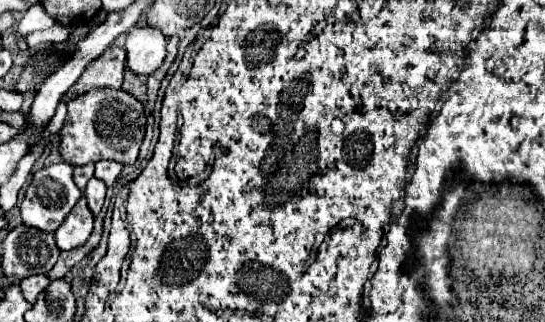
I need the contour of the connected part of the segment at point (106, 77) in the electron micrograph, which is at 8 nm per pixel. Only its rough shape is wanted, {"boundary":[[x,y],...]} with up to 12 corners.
{"boundary":[[111,45],[91,61],[65,101],[93,89],[119,89],[125,49]]}

